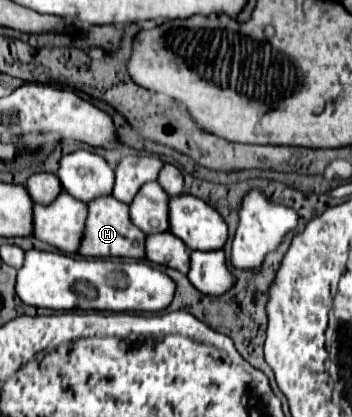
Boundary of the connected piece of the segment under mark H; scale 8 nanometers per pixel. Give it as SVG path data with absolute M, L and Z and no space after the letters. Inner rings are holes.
M100 197L88 203L88 221L84 239L80 245L80 255L84 257L130 257L130 259L144 259L144 231L140 231L128 215L128 205L120 203L118 199Z

